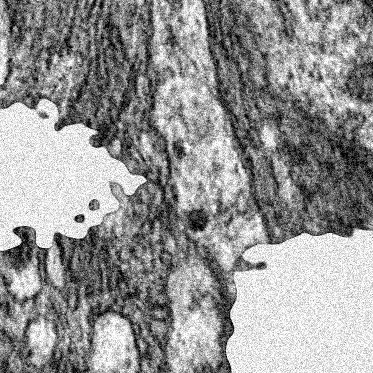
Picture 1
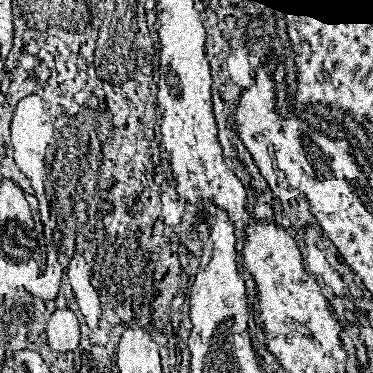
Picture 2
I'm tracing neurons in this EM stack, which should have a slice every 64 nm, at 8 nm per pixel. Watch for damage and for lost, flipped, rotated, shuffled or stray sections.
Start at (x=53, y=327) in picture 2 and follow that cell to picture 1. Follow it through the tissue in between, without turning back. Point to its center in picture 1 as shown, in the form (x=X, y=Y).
(x=42, y=338)

